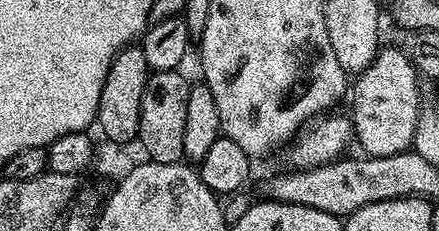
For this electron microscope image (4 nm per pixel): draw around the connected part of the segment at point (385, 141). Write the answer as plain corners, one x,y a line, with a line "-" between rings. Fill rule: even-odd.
382,45
372,64
358,73
355,80
357,83
351,86
351,121
356,145
361,145
365,149
362,151
371,158
406,153
413,145
417,120
423,113
421,90
417,87
419,75
408,53

